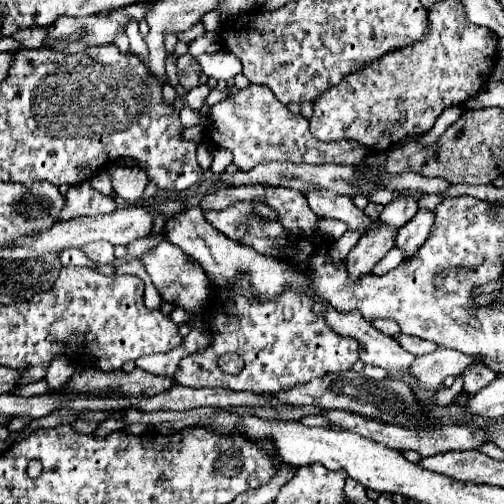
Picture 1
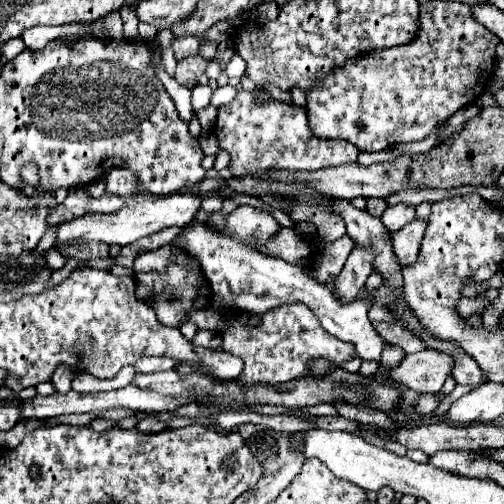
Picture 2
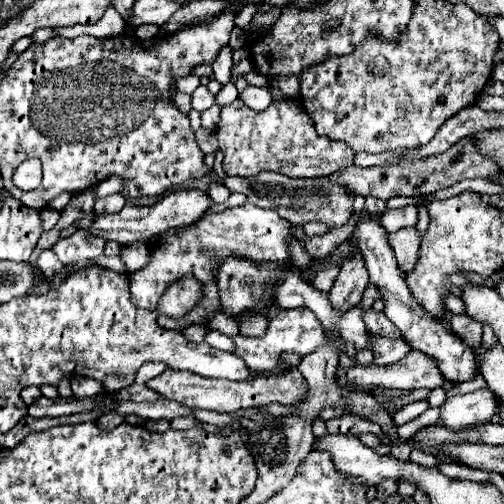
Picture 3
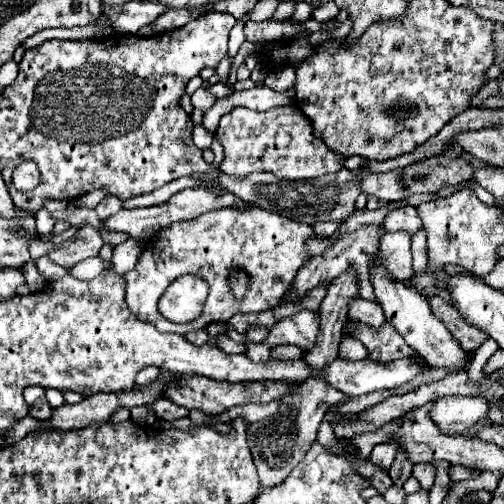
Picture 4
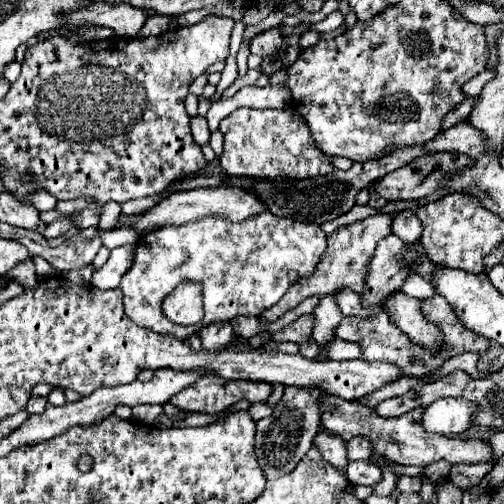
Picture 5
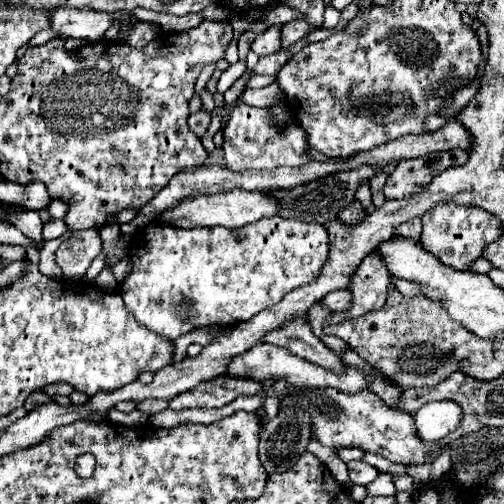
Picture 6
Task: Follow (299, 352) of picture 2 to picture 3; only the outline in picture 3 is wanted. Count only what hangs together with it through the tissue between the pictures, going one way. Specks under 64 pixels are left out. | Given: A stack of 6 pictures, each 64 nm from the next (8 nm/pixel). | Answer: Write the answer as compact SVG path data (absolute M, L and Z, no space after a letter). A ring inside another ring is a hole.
M294 308L294 310L282 310L274 320L270 320L268 330L262 338L246 338L242 334L234 336L234 344L236 344L236 354L246 362L248 368L256 370L256 372L264 372L264 370L272 370L276 374L282 374L284 370L288 370L288 364L282 364L278 360L278 354L284 350L290 352L298 352L300 356L306 356L308 352L312 352L314 348L326 344L326 332L320 330L320 320L316 320L314 314L304 314L304 308Z

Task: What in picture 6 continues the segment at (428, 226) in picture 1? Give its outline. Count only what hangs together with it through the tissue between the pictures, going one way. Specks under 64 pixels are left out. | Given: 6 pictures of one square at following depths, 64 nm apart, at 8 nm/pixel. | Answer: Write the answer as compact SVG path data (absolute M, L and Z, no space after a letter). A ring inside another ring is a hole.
M372 252L362 260L360 268L350 280L350 292L352 292L350 308L344 312L334 312L334 316L328 318L326 326L342 324L344 320L352 320L370 310L378 310L384 304L390 286L392 280L390 280L390 272L384 266L384 260L380 260L380 256Z

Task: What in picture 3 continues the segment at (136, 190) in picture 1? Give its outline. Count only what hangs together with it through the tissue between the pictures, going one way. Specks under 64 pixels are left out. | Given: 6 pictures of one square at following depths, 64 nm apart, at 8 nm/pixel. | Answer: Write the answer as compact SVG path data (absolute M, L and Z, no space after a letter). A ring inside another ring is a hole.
M112 176L112 178L104 180L100 186L96 186L96 198L104 198L108 194L120 192L122 190L122 184L124 184L124 180L118 178L118 176Z

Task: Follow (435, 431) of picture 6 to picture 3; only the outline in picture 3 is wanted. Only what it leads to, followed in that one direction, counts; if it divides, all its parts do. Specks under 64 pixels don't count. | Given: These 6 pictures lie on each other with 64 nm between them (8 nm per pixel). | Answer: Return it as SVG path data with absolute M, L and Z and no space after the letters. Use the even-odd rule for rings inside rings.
M482 388L470 394L446 398L440 406L440 422L450 430L464 430L490 422L496 414L498 402L490 388Z

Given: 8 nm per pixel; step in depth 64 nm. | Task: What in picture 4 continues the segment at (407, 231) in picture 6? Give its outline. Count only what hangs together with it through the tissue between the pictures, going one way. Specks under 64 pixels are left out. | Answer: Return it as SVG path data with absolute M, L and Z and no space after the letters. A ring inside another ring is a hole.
M406 206L406 208L398 208L398 210L388 212L388 216L384 218L384 224L382 224L382 226L386 228L386 232L404 230L404 232L408 232L410 236L414 236L414 234L422 228L422 220L418 218L416 208Z

